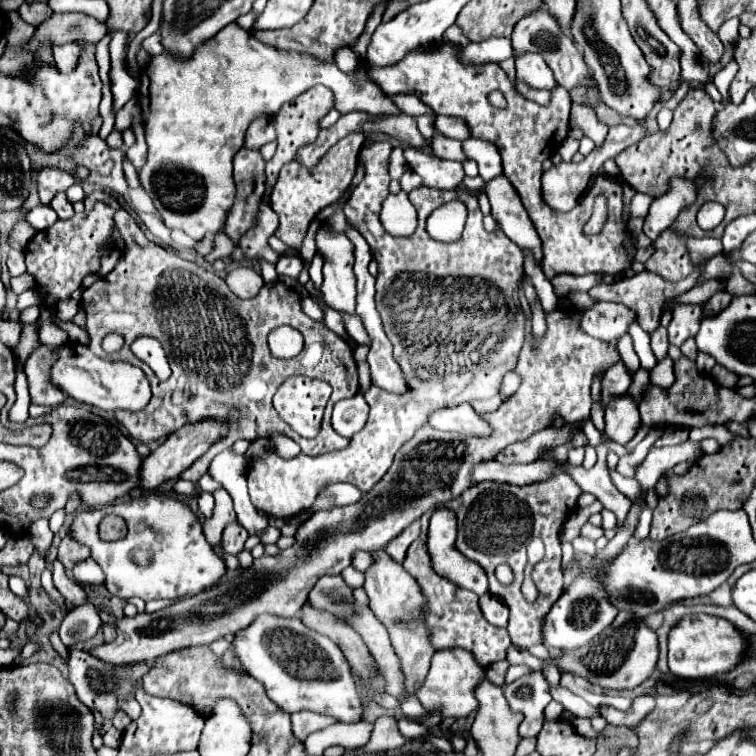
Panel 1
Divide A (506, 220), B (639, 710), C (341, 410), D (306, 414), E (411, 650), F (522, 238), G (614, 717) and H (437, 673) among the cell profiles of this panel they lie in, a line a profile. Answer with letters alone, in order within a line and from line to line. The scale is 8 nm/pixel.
A F
B G
C
D
E
H

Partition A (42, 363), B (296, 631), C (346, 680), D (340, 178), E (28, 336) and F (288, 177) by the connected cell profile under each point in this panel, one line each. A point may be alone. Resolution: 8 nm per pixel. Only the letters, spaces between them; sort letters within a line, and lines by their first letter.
A
B C
D F
E

